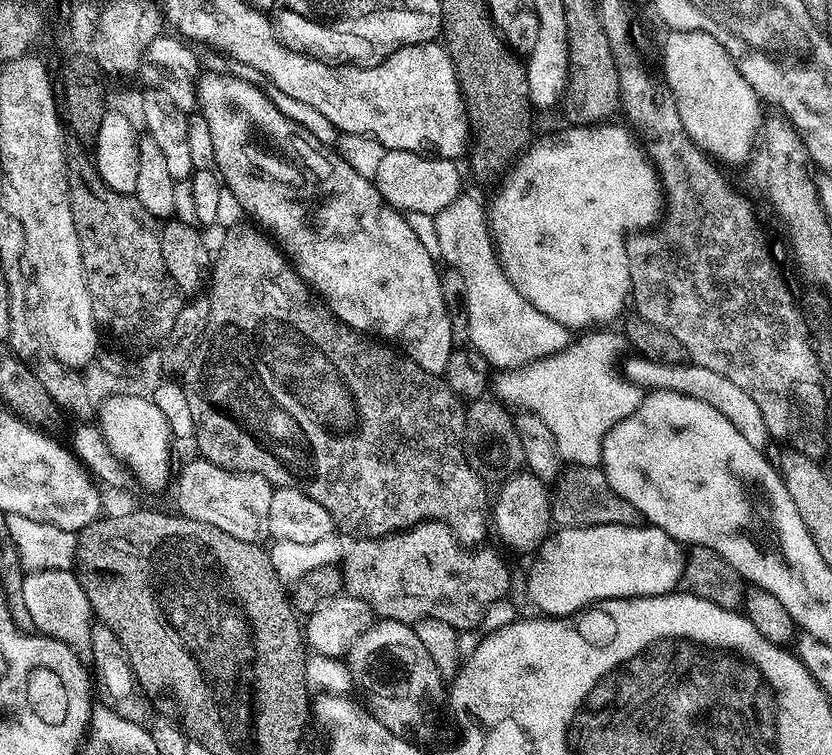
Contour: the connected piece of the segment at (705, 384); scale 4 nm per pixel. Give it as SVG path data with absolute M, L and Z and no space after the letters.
M635 358L626 364L626 375L634 384L639 384L641 389L674 390L678 394L686 394L690 398L698 398L698 402L706 402L706 406L714 406L718 414L730 418L734 426L738 426L738 431L746 437L746 442L750 446L764 450L767 449L770 433L766 418L762 418L762 410L758 410L758 402L746 394L746 390L739 388L730 378L722 378L722 374L714 370L706 370L706 366L698 366L691 362L686 364L659 364L653 360Z

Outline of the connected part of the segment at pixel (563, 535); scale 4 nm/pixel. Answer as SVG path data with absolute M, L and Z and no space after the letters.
M635 523L593 528L560 528L540 545L528 572L528 596L544 616L570 616L601 600L628 600L632 596L666 596L681 587L686 552L679 540L655 526L636 528Z

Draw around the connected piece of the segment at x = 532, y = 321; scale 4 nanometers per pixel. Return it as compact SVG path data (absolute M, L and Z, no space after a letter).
M462 190L444 210L436 213L434 217L436 223L436 248L440 251L439 259L447 267L458 270L462 278L466 278L466 302L468 303L468 338L471 347L482 353L487 358L489 365L496 370L507 370L510 368L520 368L527 364L529 360L538 360L542 356L551 356L554 352L560 352L567 348L570 343L570 329L562 326L562 322L554 322L554 318L549 318L547 314L542 314L506 278L504 268L500 265L500 260L496 257L496 246L492 242L492 234L488 231L486 219L485 201L480 201L474 193Z

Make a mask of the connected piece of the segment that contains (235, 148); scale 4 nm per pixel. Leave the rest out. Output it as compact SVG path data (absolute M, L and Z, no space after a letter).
M201 75L199 79L196 81L196 102L199 108L199 111L206 118L206 126L210 126L210 138L214 138L214 158L216 159L216 163L214 165L215 171L218 173L223 187L225 189L228 188L232 191L232 196L234 199L240 203L240 208L245 212L245 217L251 218L275 243L278 245L281 252L284 253L285 256L288 257L289 261L294 265L296 272L299 276L304 279L305 284L308 285L309 288L312 289L313 292L319 294L326 301L328 305L328 309L332 311L332 313L339 318L342 322L346 322L351 328L357 328L359 332L363 332L365 334L375 334L377 337L383 338L385 341L394 342L395 347L403 351L405 356L408 356L410 359L415 362L418 366L422 366L422 370L426 370L430 374L434 374L435 376L440 376L446 370L446 362L450 362L450 354L454 350L454 345L452 343L452 335L450 334L450 318L448 317L448 311L446 310L446 302L442 298L442 286L440 285L440 274L441 269L439 267L436 268L437 261L434 259L433 253L430 251L428 253L428 248L426 245L420 241L420 236L418 233L412 229L412 224L407 215L405 213L395 209L390 204L385 204L383 196L381 196L379 190L376 189L375 183L371 179L366 177L362 177L361 174L358 174L357 170L354 170L352 166L340 156L340 153L336 150L333 150L331 147L326 146L322 141L319 141L318 138L314 136L314 134L308 132L296 121L292 121L290 117L287 117L286 114L279 109L276 105L275 99L271 95L267 96L266 93L263 92L262 89L259 88L256 84L251 84L248 80L243 80L240 76L204 76Z

